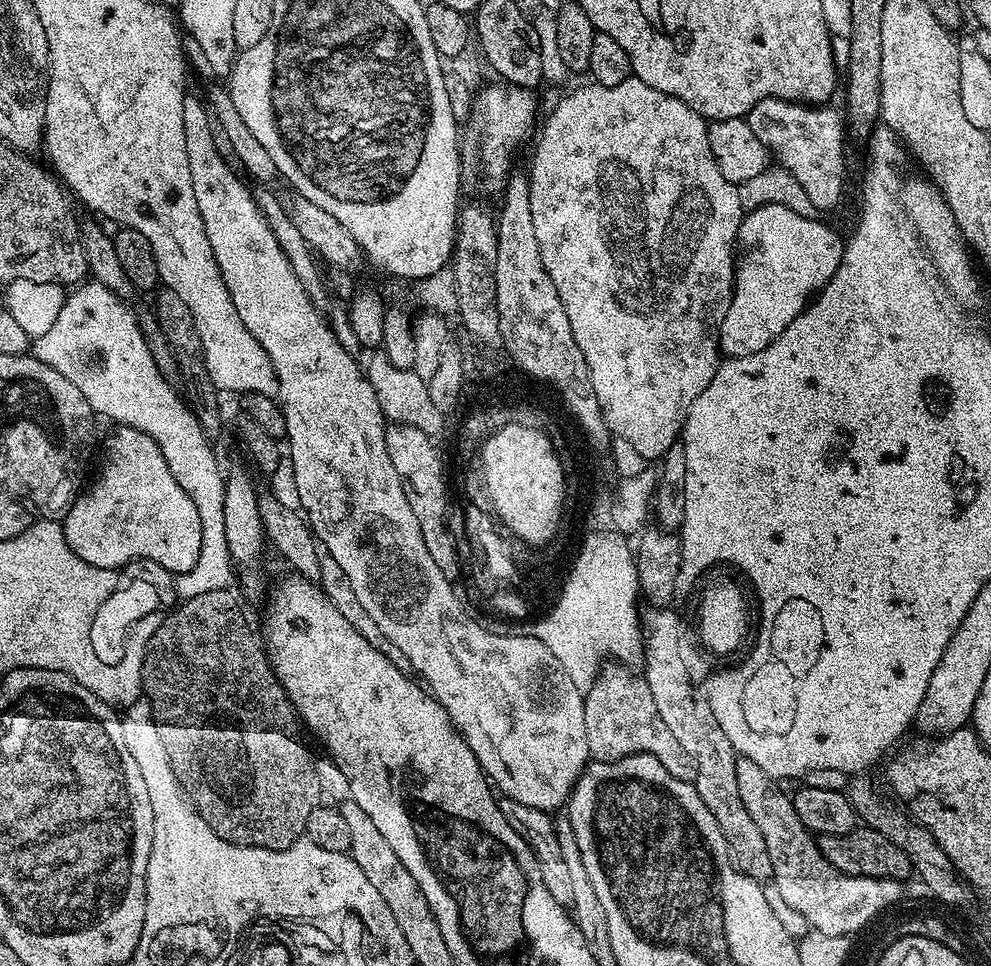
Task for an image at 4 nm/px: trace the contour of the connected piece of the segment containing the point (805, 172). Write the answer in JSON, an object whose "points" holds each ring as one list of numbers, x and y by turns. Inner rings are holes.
{"points":[[766,98,749,110,746,119,750,130,754,130,758,142,768,148,775,163,798,178,802,190,806,190,806,195,810,202,814,202,817,210,839,206,840,195,844,192,844,128,846,132,846,120,841,113,839,116,832,106,809,106,794,100]]}

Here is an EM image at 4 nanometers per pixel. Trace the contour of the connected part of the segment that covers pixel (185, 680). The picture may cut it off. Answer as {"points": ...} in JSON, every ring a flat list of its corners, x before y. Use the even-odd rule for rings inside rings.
{"points":[[231,587,222,590,209,590,207,594,198,594,198,598,190,598,179,606,171,609,172,613,164,616,164,621,157,629,151,630,152,637,148,648,144,652,144,665,142,666,143,695,150,702,152,717,158,726,158,738,162,738,162,746,170,757,170,770,178,778,180,788,188,801,196,808,196,812,207,822,222,839,231,844,245,844,255,848,289,848,292,844,301,843,306,833,306,822,310,822,310,810,321,807,320,776,312,765,312,756,308,753,306,745,300,741,299,732,302,724,296,715,290,698,284,692,276,671,272,669,272,662,268,658,265,645,252,633,244,612,240,609,241,597,232,593]]}

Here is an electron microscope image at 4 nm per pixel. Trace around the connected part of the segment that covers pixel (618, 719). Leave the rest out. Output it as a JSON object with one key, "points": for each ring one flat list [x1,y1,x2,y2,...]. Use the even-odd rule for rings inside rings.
{"points":[[620,662,605,663,596,675,596,681,584,693,589,757,593,761,610,762,645,752,658,758,658,762,662,762,662,766,666,766,674,778,695,781,696,763,678,742,678,738,670,734,666,722,662,722,654,694,650,694,650,686,643,675,636,673,635,676,632,671,631,667]]}

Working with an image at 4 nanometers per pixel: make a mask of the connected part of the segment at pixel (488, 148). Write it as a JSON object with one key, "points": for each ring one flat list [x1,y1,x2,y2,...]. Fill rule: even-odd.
{"points":[[495,83,486,85,477,96,475,93,470,109,472,108,472,128,476,131,476,152,480,155,480,172,484,175,484,184,488,188,500,190,513,171,512,155,515,154,516,147,526,143,528,135,530,140,537,127,537,93,530,88,518,88,515,84]]}

